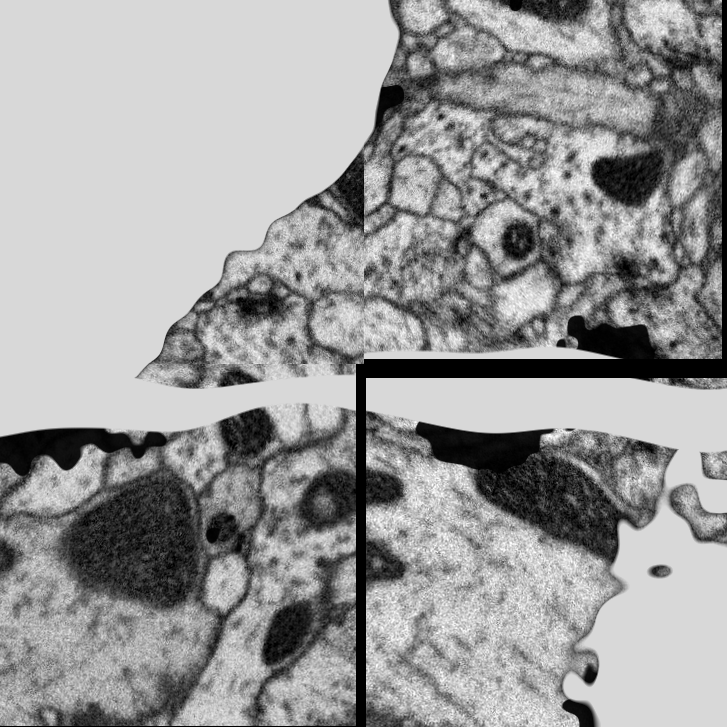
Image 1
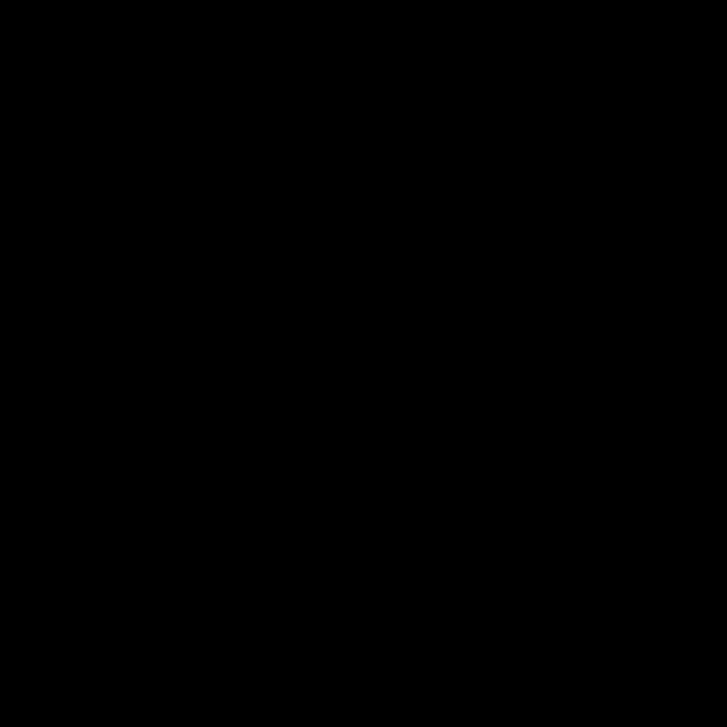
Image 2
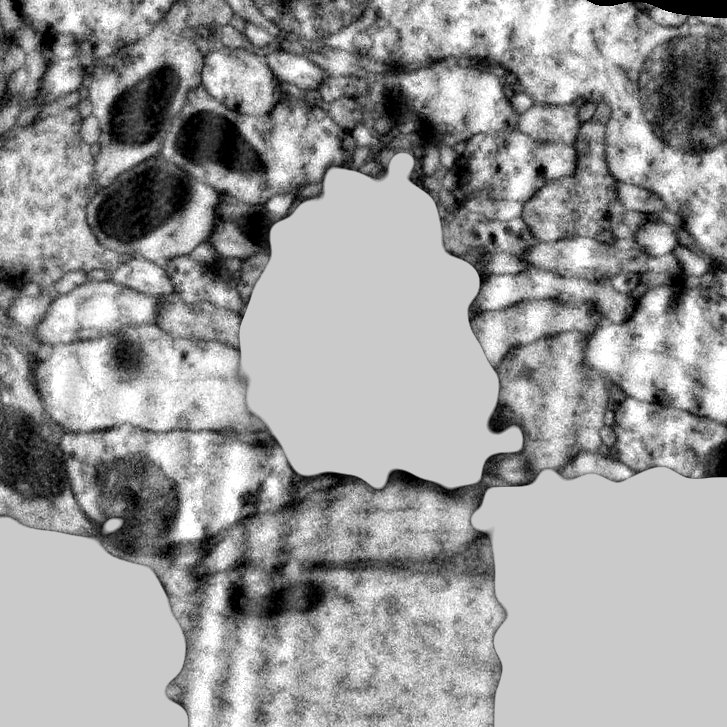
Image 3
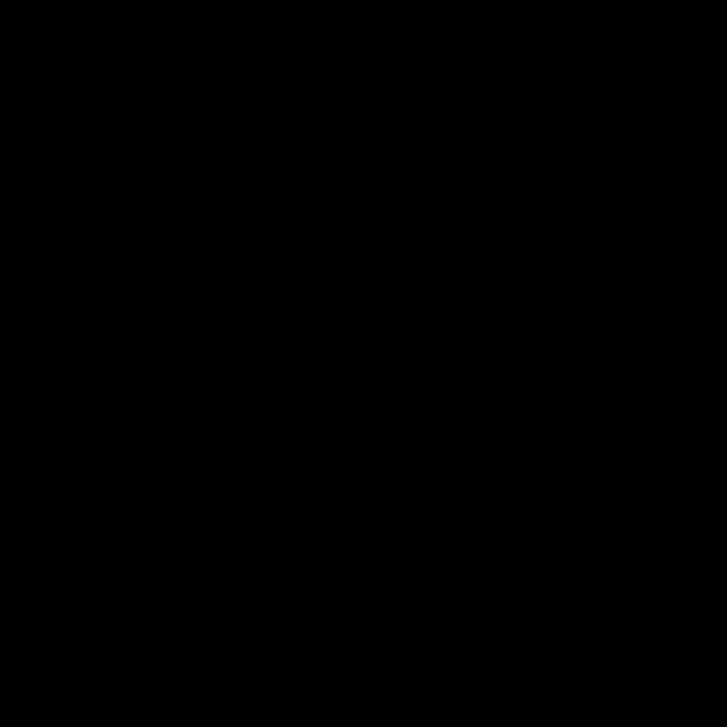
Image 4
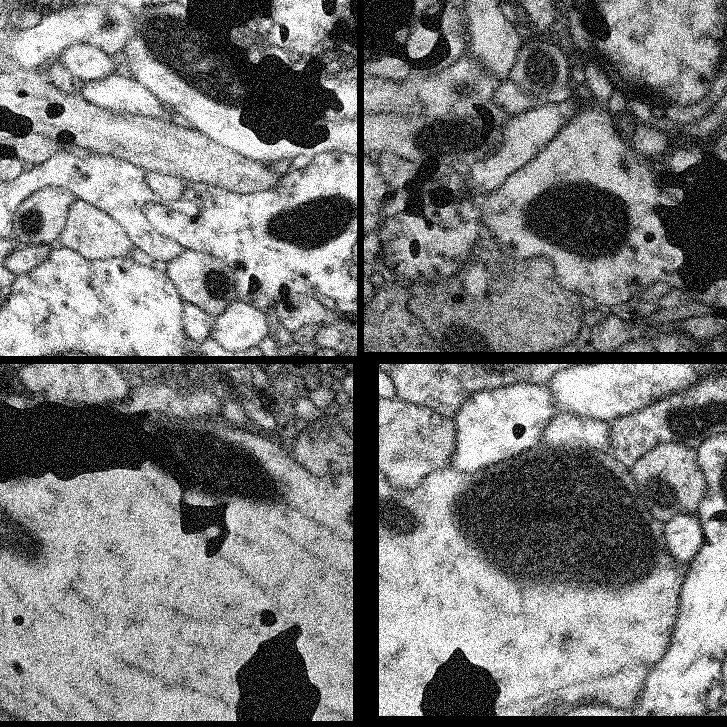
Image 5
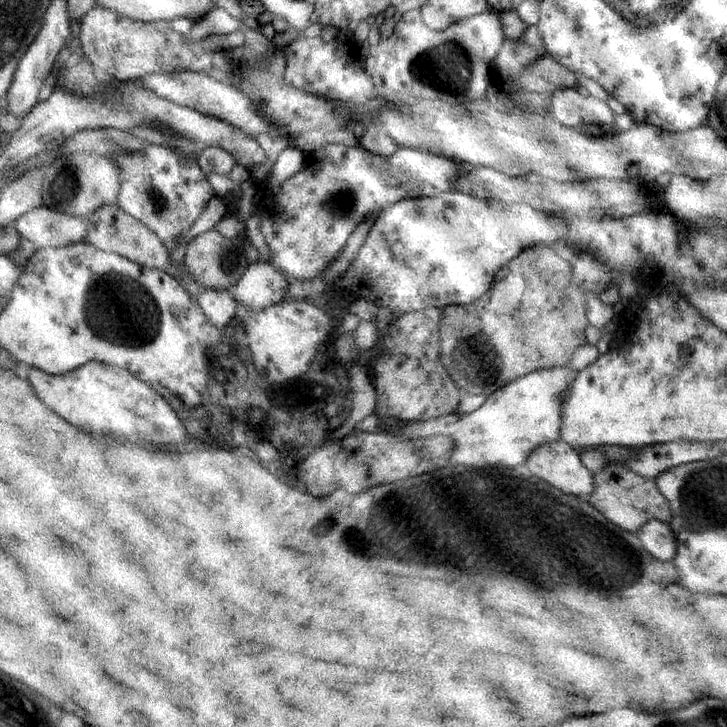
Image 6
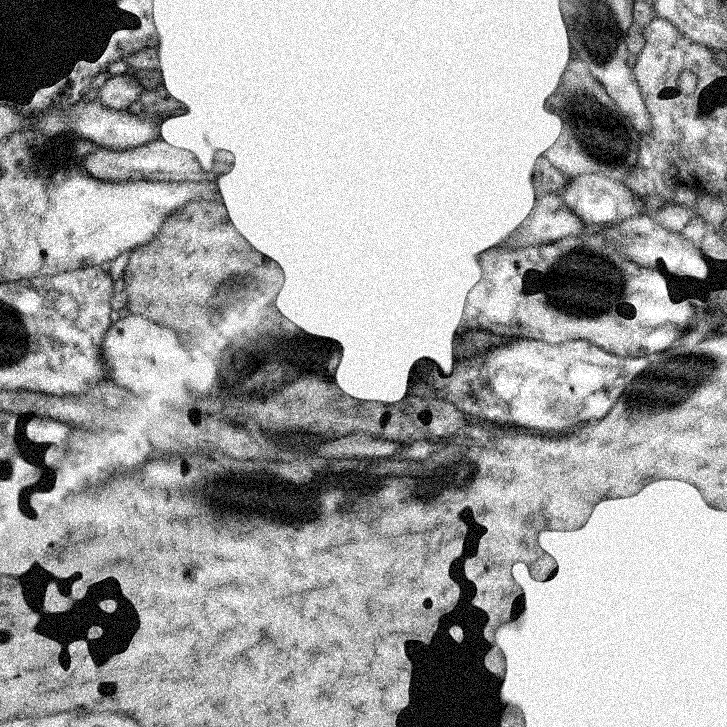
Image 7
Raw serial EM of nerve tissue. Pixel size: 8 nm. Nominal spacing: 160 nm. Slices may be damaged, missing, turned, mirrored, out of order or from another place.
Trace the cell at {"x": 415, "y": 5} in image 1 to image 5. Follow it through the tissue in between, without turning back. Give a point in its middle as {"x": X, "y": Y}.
{"x": 86, "y": 62}

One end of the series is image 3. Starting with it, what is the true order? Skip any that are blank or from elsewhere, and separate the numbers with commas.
3, 7, 6, 5, 1

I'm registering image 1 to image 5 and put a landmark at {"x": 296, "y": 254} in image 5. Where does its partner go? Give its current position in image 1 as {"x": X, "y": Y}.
{"x": 616, "y": 215}

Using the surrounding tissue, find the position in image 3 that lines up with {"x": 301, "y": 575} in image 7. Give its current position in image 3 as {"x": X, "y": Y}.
{"x": 370, "y": 696}

